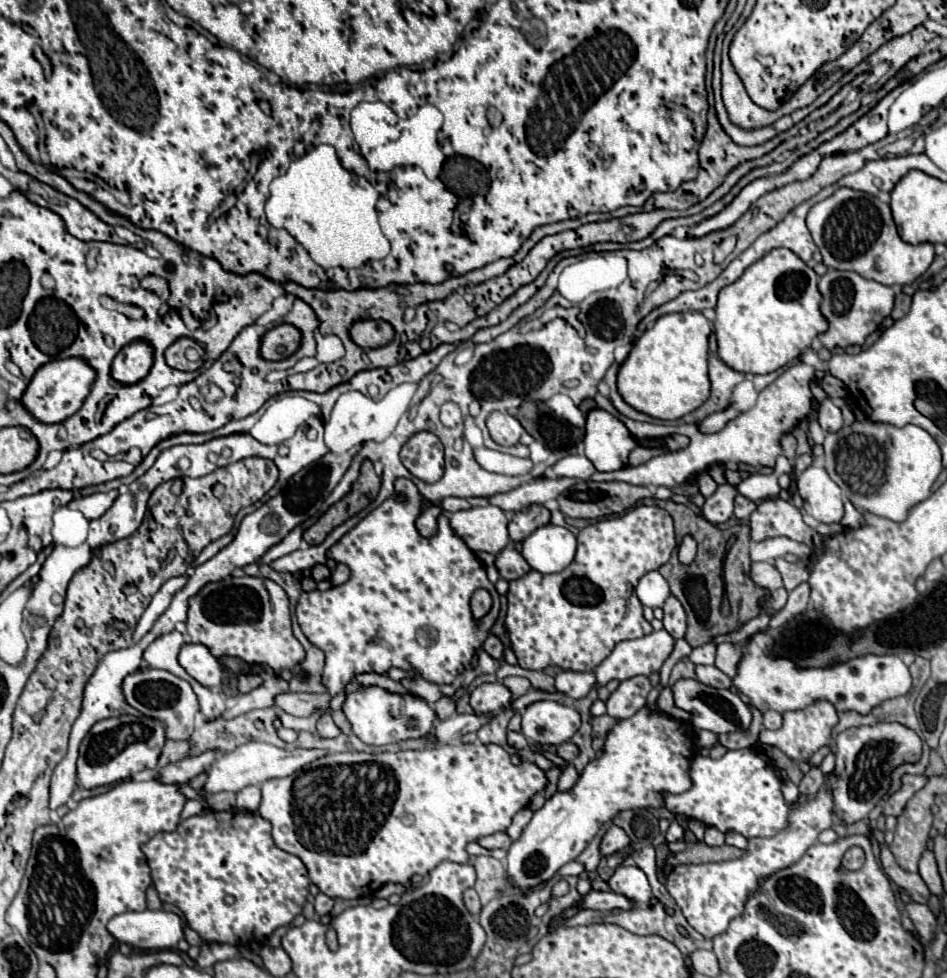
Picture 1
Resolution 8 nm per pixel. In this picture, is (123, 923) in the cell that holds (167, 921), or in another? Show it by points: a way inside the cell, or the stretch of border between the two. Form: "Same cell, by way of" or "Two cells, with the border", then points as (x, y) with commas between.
Same cell, by way of (143, 922)

